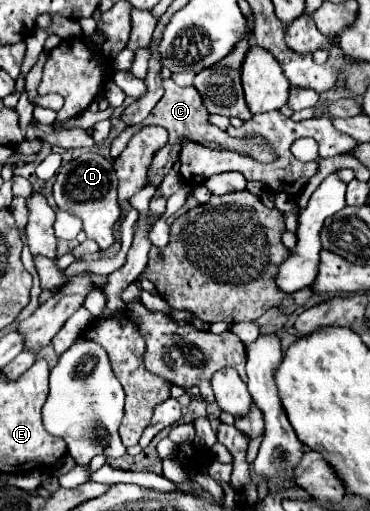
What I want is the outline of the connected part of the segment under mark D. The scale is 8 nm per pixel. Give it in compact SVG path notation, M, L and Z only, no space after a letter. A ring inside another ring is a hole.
M86 151L86 153L80 153L76 159L68 161L66 165L62 165L60 171L56 173L54 201L58 209L82 221L82 231L88 235L88 239L96 241L100 249L108 249L114 243L112 225L120 217L116 189L118 189L118 177L116 177L112 159L96 151Z

